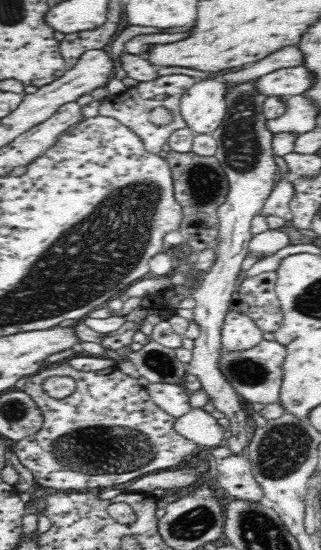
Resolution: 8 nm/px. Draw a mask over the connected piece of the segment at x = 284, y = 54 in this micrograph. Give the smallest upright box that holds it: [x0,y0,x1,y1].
[218,46,304,85]

